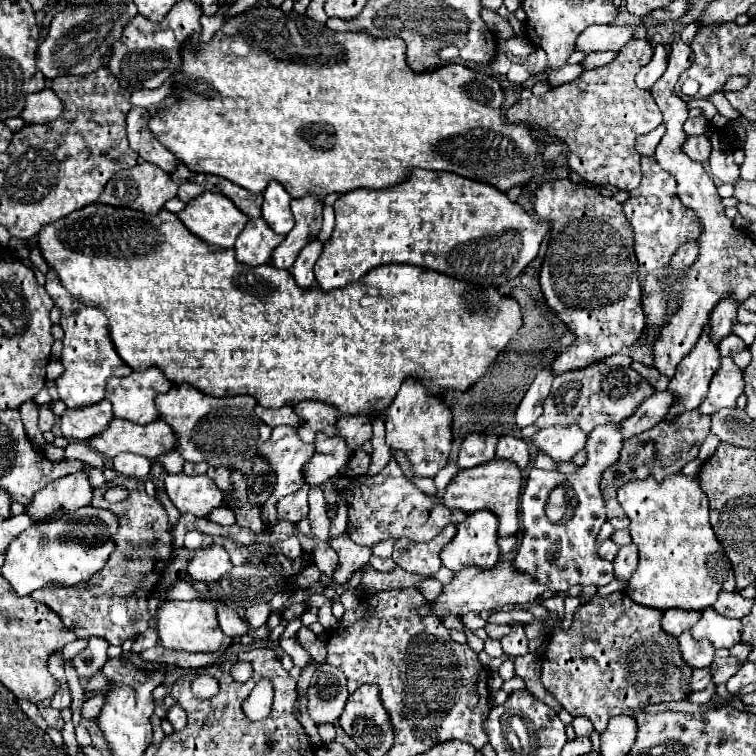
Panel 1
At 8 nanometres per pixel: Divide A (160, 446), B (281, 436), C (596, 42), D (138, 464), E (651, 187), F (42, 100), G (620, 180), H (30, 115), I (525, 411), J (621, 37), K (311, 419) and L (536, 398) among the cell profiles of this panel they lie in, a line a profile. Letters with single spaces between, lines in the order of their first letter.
A
B
C J
D
E
F H
G
I L
K

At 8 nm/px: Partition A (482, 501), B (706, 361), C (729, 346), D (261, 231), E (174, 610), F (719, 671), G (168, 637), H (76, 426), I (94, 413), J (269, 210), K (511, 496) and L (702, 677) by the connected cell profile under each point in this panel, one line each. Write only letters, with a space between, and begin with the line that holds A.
A K
B
C
D
E G
F
H I
J
L

